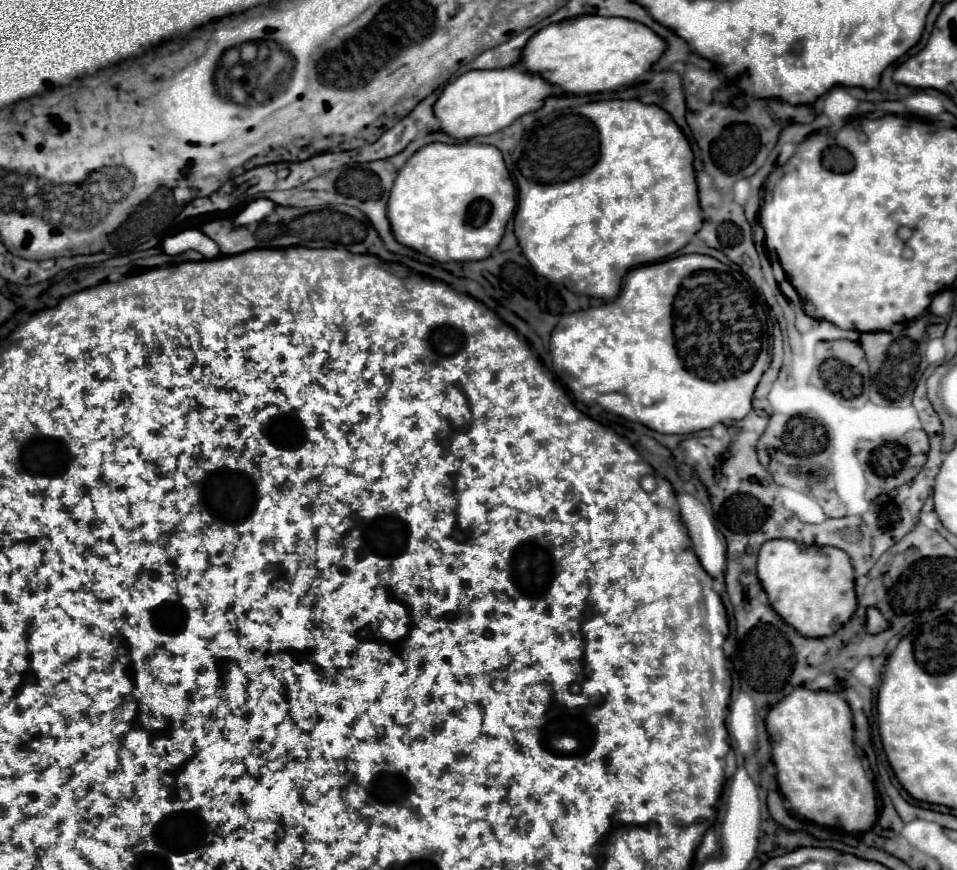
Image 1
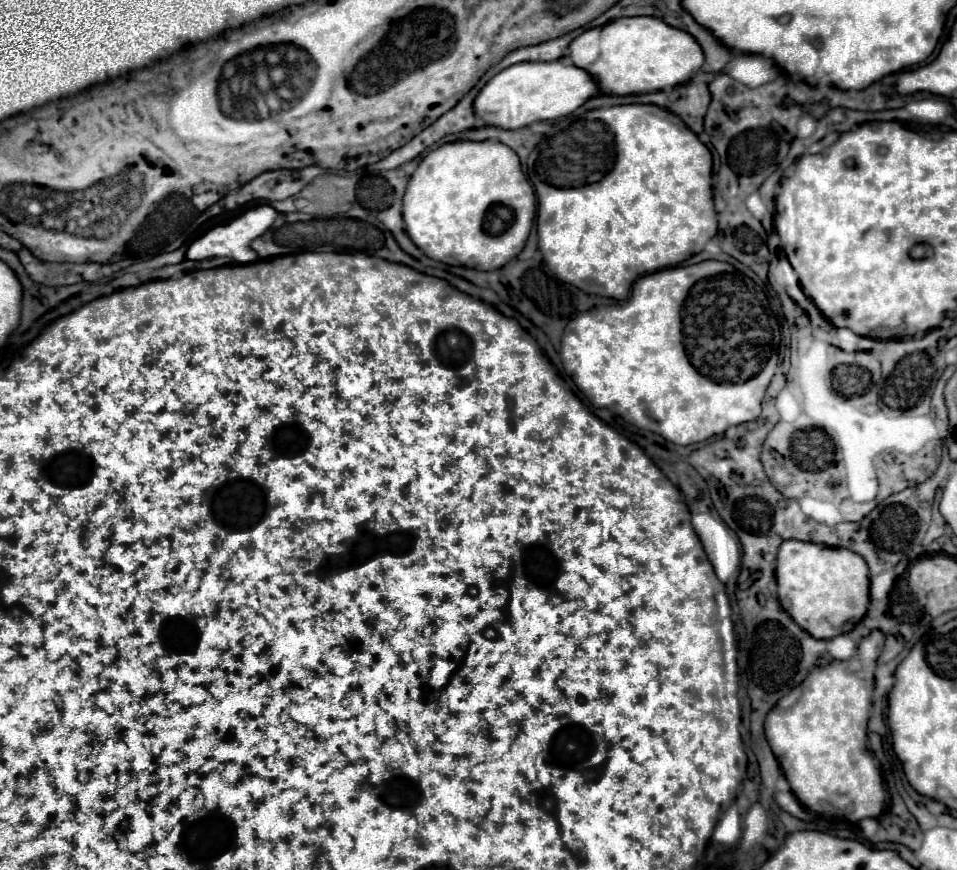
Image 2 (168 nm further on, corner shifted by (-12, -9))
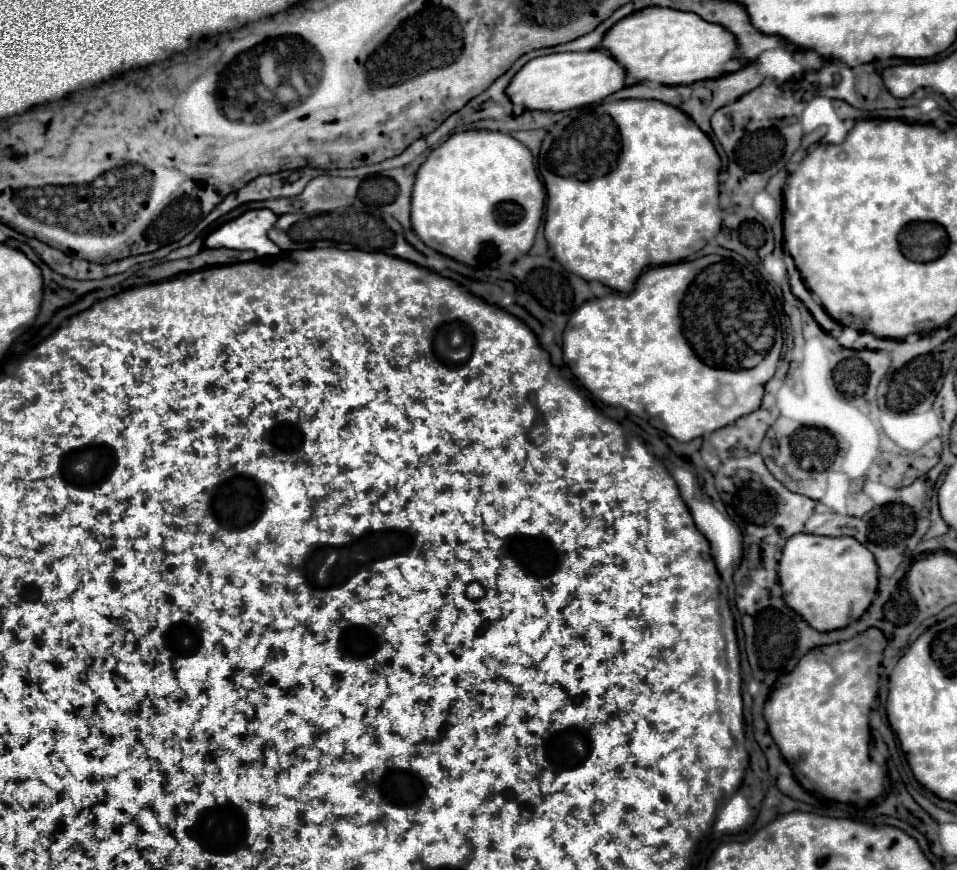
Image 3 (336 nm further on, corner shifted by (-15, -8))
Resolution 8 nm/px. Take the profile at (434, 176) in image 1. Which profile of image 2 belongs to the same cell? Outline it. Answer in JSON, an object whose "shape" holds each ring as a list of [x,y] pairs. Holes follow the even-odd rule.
{"shape":[[[449,142],[431,150],[409,178],[403,200],[407,236],[429,258],[479,270],[497,270],[515,258],[531,232],[535,218],[535,192],[521,172],[519,156],[501,142]]]}

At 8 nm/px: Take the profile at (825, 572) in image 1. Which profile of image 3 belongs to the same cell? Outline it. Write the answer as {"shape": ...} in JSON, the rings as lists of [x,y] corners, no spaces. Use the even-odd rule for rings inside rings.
{"shape":[[[798,533],[784,545],[778,563],[784,601],[816,631],[834,631],[860,619],[878,587],[874,555],[854,537],[824,537]]]}

